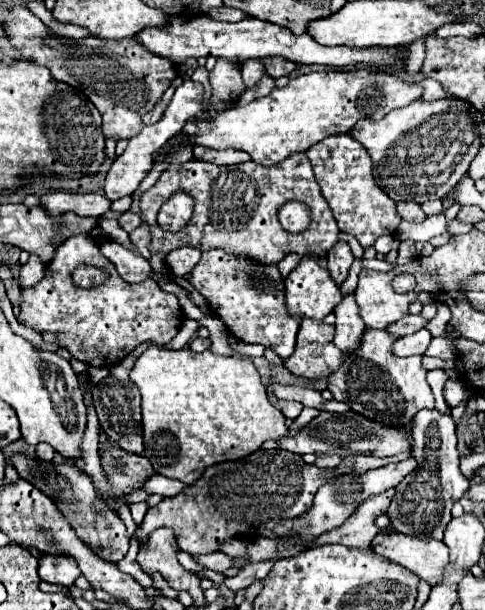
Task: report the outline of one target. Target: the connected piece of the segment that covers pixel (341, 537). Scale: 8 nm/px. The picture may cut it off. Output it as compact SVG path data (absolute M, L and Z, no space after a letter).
M389 489L389 491L381 493L381 495L365 501L357 509L357 513L353 517L349 517L349 521L341 529L323 533L321 537L317 537L317 541L311 543L311 547L337 543L337 545L357 547L361 551L369 551L373 537L379 533L379 527L375 525L373 519L383 515L389 509L389 503L391 503L393 495L395 495L395 489Z

